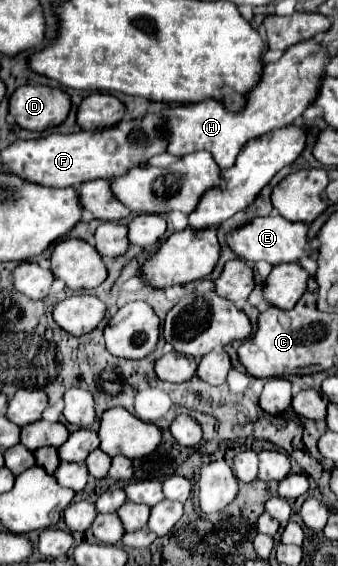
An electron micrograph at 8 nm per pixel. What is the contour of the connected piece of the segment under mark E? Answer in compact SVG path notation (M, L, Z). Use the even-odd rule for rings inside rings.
M273 213L269 217L257 217L253 219L251 223L243 225L241 229L229 233L227 241L231 245L231 249L243 257L245 261L267 261L271 265L277 265L277 263L295 263L303 257L313 257L317 251L311 247L309 243L309 237L307 237L307 225L305 223L293 223L293 221L287 221L285 217Z

